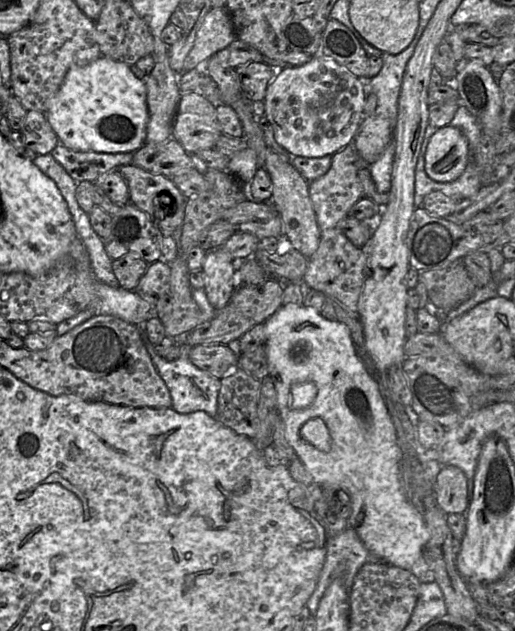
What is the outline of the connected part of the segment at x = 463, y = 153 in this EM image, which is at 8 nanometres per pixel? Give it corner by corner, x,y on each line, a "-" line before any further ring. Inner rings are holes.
451,126
437,129
425,152
425,172
436,182
456,180
470,160
470,149
462,132

